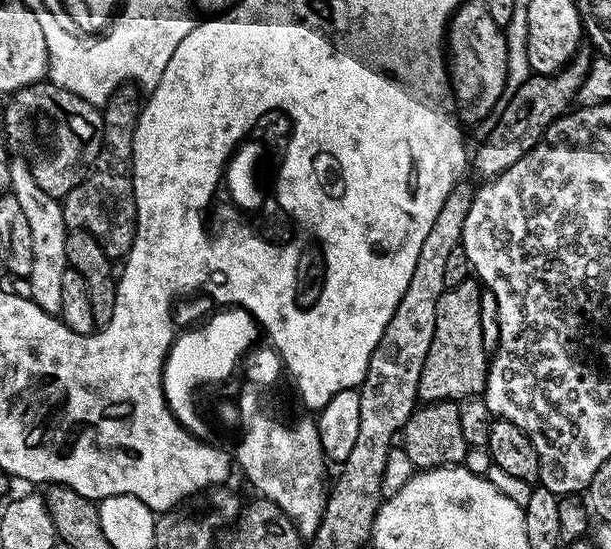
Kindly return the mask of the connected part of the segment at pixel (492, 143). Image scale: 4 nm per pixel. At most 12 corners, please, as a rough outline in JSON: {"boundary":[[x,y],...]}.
{"boundary":[[592,61],[531,74],[473,150],[480,179],[503,174],[572,109]]}

